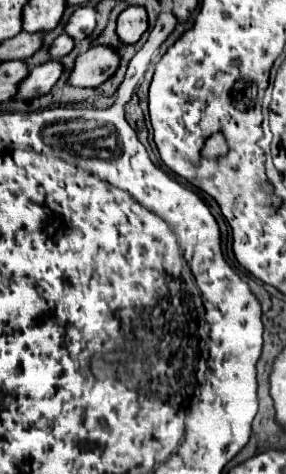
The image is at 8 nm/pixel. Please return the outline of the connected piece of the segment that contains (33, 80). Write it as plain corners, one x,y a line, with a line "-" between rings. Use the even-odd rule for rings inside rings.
48,60
46,64
34,66
30,70
30,76
20,84
20,92
16,98
20,100
30,100
30,98
38,98
48,94
54,84
58,82
58,78
62,78
64,74
64,64
60,60

